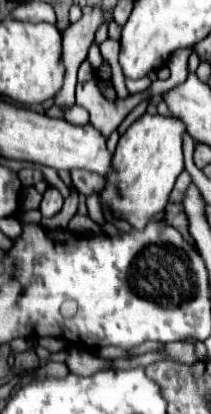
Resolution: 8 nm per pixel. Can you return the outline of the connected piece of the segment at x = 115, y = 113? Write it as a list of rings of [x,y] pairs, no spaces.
[[[95,78],[87,84],[77,84],[77,104],[87,108],[91,114],[93,128],[99,128],[103,136],[109,136],[125,120],[125,116],[149,96],[149,90],[139,94],[129,94],[127,98],[117,98],[115,102],[107,100],[95,84]]]

